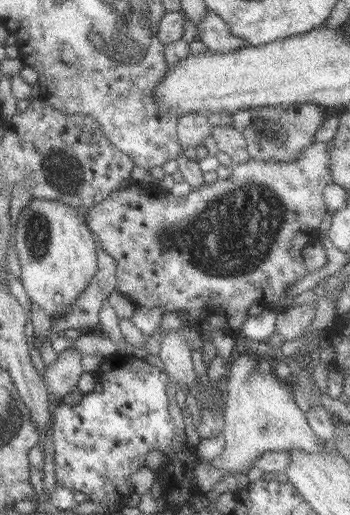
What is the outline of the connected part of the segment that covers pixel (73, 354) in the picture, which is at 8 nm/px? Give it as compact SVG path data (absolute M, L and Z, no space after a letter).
M74 346L68 347L58 355L54 364L46 366L45 384L50 393L62 399L77 389L84 372L80 352Z

